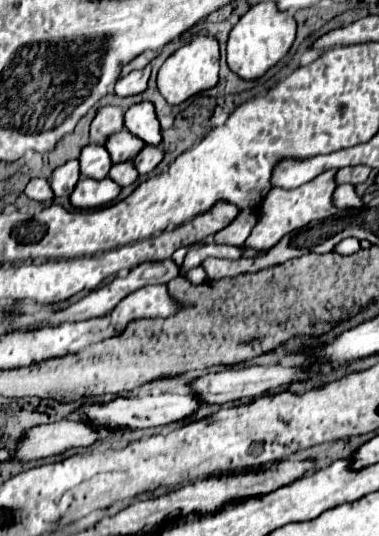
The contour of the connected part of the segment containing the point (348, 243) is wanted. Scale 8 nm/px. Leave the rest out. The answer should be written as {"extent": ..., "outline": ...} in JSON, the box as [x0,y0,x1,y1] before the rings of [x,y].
{"extent":[334,238,360,254],"outline":[[[346,238],[342,242],[338,242],[338,246],[334,248],[334,252],[340,252],[340,254],[354,254],[360,250],[360,240],[358,238]]]}

